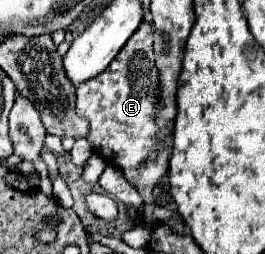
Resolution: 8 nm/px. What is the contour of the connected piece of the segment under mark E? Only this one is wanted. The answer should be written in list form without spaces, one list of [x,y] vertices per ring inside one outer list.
[[[143,23],[139,29],[129,37],[125,47],[117,53],[117,57],[111,61],[111,65],[101,73],[101,77],[95,77],[93,81],[87,81],[77,89],[77,115],[89,119],[89,133],[87,141],[91,149],[105,157],[109,165],[119,167],[125,175],[125,179],[139,191],[145,203],[155,201],[155,187],[159,181],[167,175],[167,165],[169,165],[169,143],[165,139],[159,139],[159,125],[155,123],[155,111],[159,109],[159,97],[161,97],[161,87],[159,87],[159,69],[155,65],[155,51],[153,51],[153,33],[155,27],[153,23]]]

